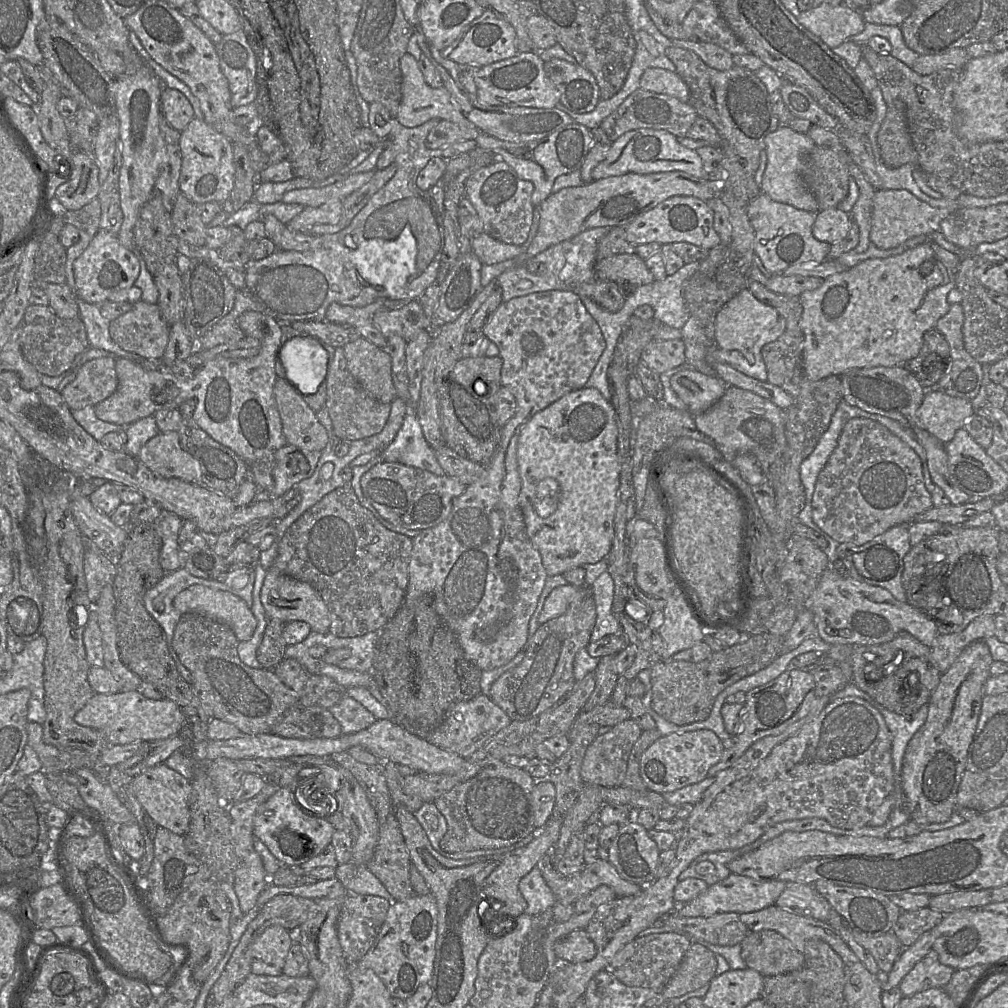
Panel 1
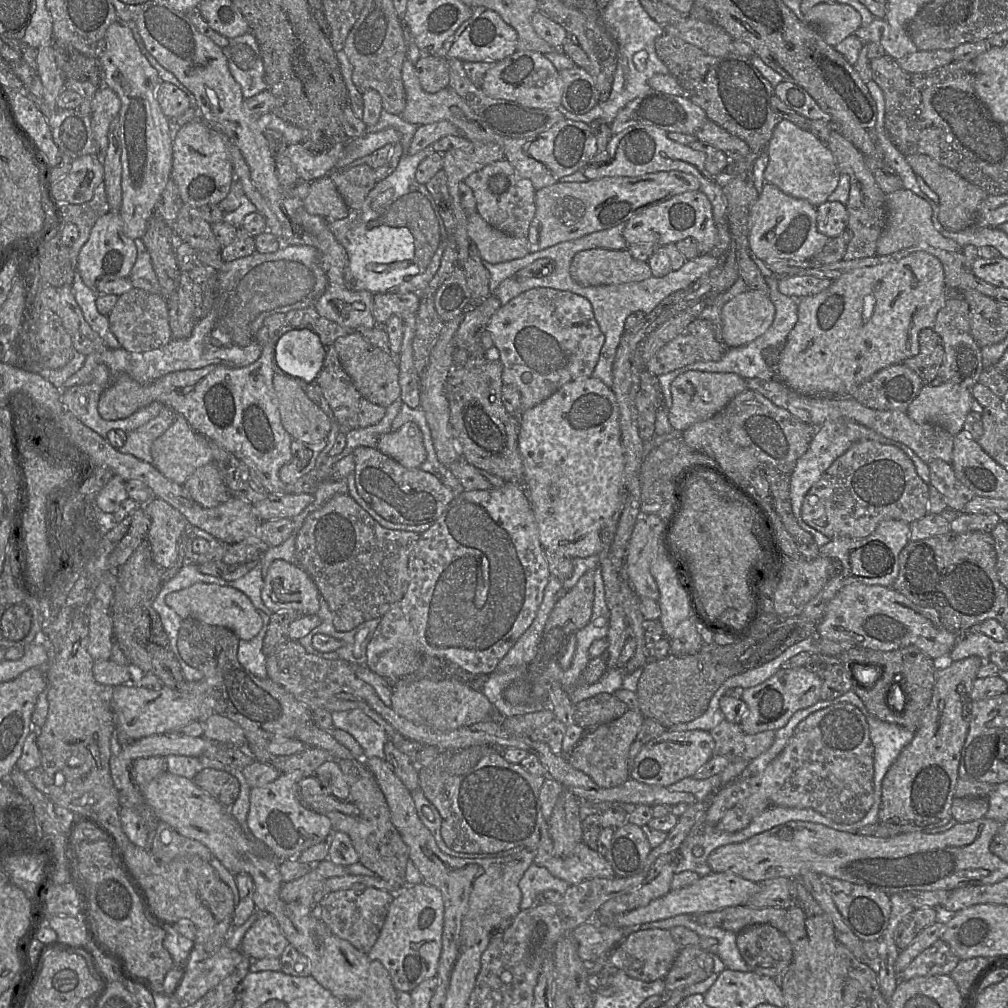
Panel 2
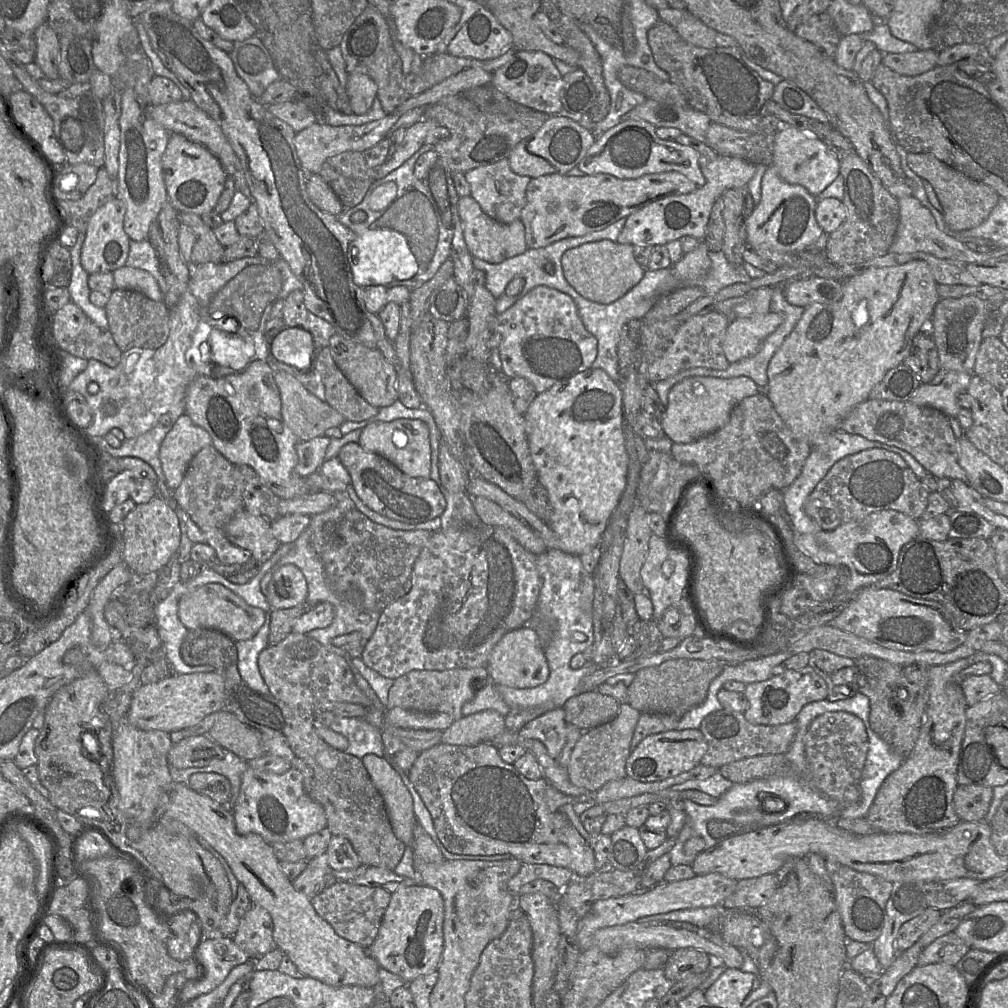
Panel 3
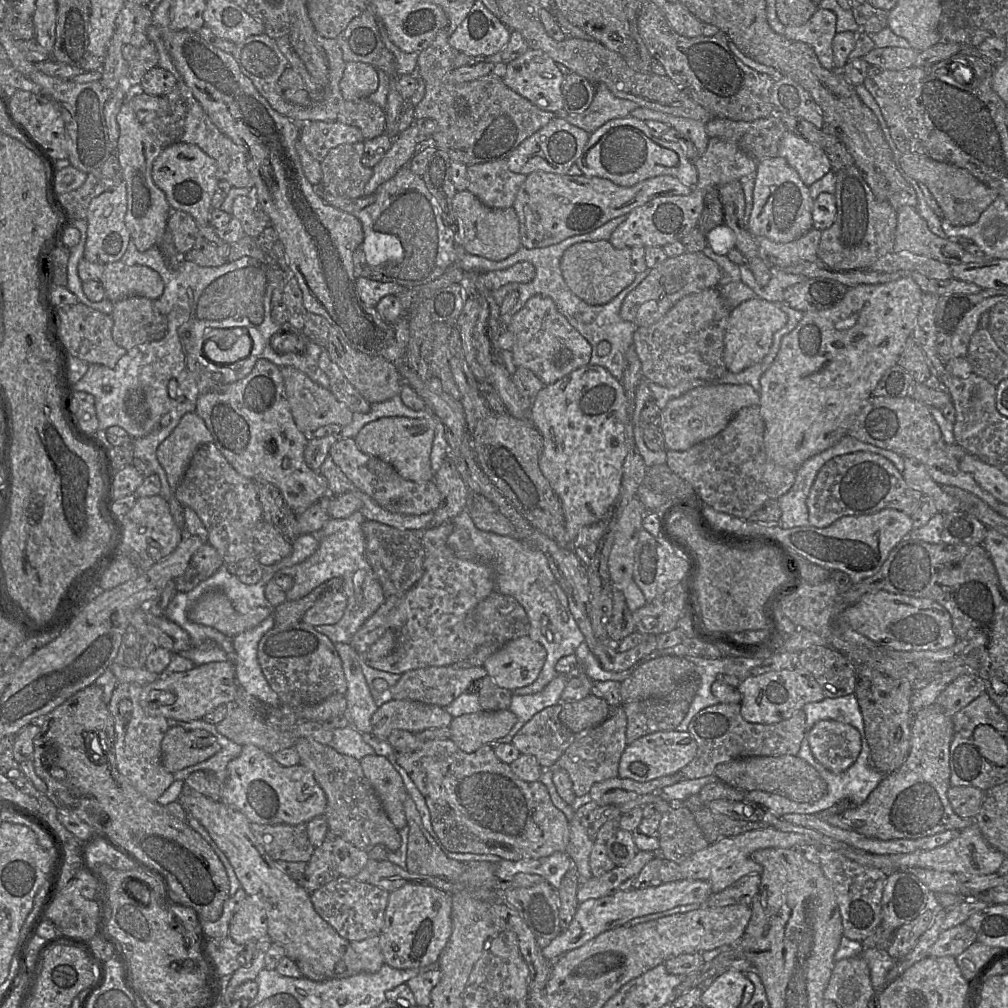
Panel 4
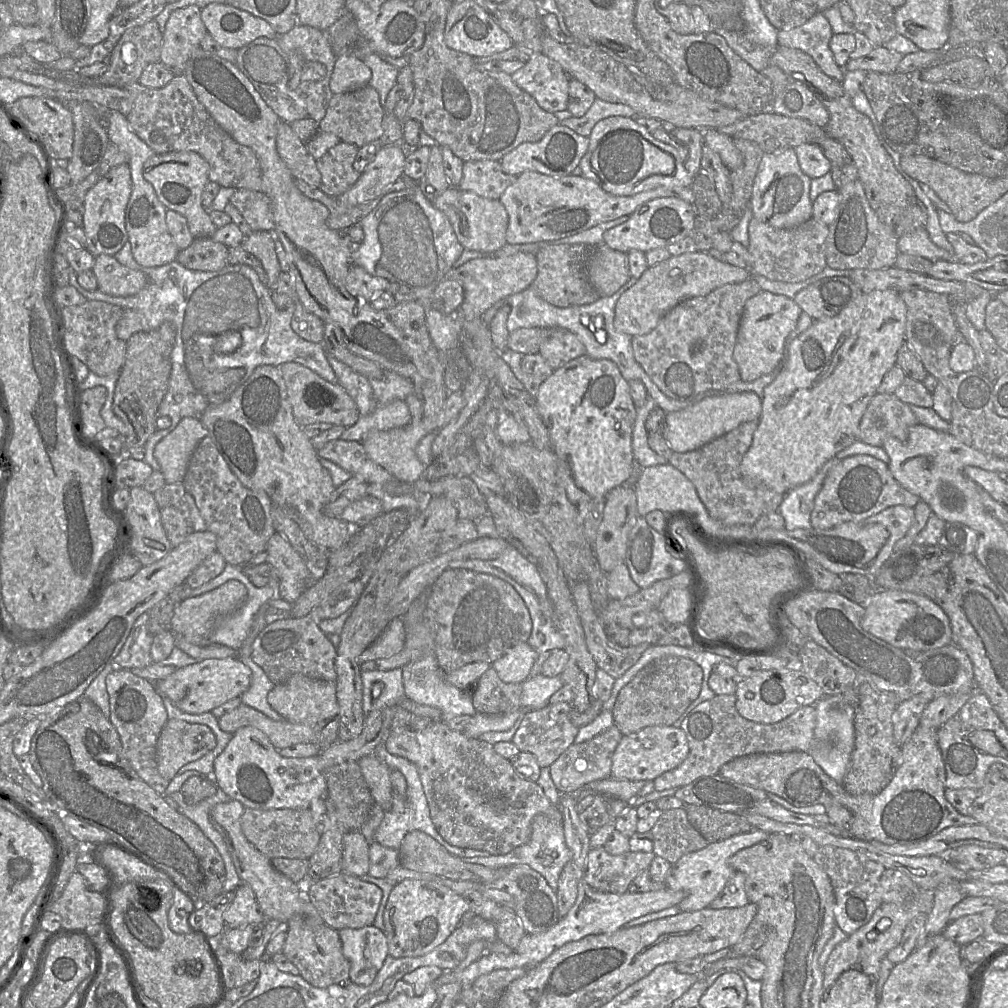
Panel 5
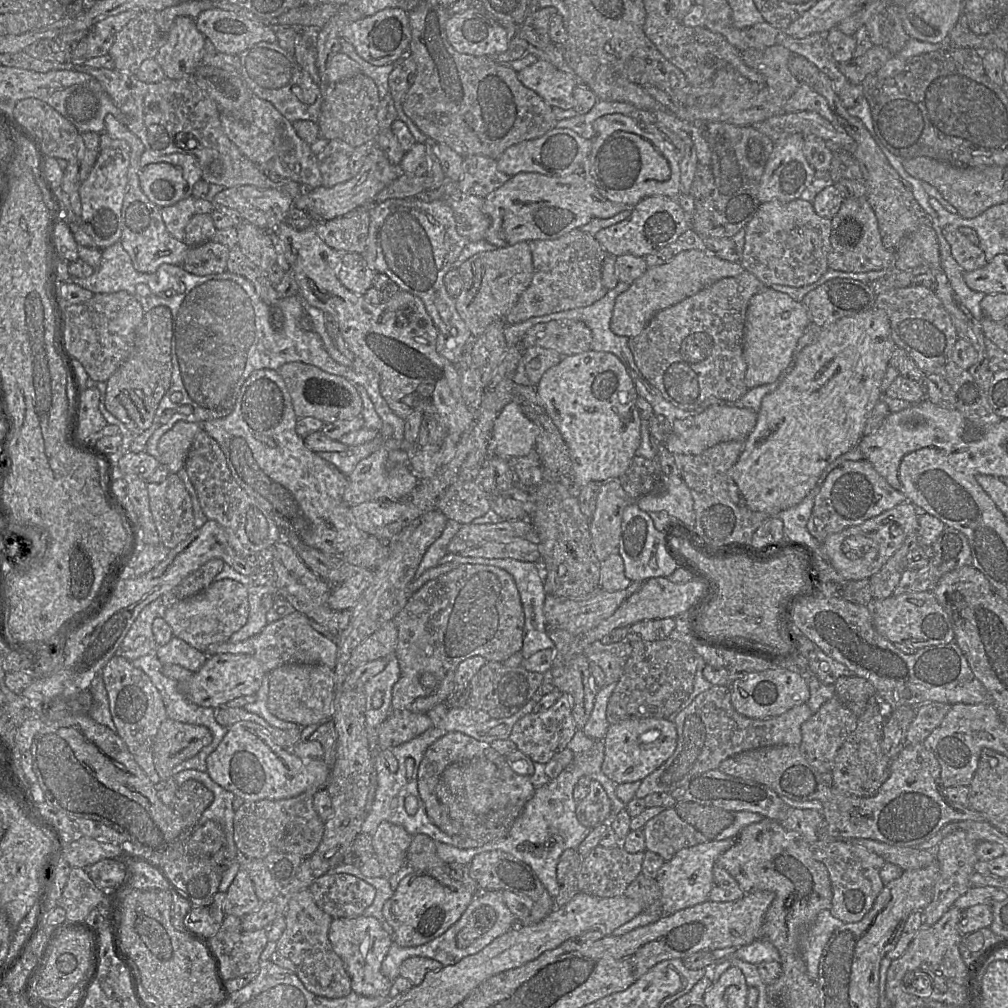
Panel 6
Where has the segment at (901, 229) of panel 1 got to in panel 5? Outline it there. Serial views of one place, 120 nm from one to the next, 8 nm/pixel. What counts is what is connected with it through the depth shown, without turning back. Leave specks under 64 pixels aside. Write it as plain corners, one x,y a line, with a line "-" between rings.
918,228
898,238
899,253
916,255
932,262
953,261
954,254
936,246
930,239
926,228

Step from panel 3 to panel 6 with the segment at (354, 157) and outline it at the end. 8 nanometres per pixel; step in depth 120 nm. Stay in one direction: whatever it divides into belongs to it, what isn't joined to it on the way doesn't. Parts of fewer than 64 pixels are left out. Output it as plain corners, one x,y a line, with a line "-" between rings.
343,140
328,141
324,149
317,155
323,187
330,188
353,178
349,161
354,149

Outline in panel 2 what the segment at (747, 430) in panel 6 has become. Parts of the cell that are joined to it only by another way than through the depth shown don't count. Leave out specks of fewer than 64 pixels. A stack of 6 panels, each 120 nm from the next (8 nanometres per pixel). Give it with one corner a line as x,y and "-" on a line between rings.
688,371
671,383
672,407
668,419
674,430
684,432
690,426
706,421
726,407
737,395
748,390
746,380
734,373

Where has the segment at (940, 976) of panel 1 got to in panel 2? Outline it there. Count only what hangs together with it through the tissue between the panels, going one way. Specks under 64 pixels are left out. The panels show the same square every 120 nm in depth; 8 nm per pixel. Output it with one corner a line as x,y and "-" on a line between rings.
942,939
921,952
900,974
899,980
919,976
950,975
960,959

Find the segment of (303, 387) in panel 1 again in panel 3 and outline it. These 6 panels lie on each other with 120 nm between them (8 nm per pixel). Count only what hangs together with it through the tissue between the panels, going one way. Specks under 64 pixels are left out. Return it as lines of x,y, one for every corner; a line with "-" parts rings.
284,327
269,339
271,357
301,371
314,368
314,342
310,332
300,327

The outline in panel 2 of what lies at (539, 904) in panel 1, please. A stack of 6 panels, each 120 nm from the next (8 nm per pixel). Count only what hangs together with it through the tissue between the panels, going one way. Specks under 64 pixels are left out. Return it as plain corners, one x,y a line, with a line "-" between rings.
532,863
519,881
522,898
520,909
525,910
537,903
537,896
547,890
554,890
563,895
569,884
554,877
546,868

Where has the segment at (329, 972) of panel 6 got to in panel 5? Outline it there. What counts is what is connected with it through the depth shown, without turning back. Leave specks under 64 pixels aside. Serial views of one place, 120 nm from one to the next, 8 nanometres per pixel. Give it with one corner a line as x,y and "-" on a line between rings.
301,915
293,916
286,923
286,939
282,952
299,970
301,977
318,988
327,988
332,984
345,986
350,981
350,962
343,955
338,931
323,923
309,926

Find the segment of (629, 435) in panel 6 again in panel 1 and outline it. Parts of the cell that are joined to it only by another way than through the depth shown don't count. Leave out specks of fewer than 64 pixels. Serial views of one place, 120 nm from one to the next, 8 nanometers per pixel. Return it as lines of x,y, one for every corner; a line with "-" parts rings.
596,388
569,392
536,413
522,428
517,443
521,478
519,506
526,531
539,551
547,576
595,564
606,559
614,538
614,517
618,504
621,465
617,455
618,430
615,410

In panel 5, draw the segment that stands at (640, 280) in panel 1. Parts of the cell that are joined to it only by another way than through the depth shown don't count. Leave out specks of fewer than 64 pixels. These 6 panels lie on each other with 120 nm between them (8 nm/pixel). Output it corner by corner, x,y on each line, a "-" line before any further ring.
605,243
591,245
587,248
586,261
587,278
600,297
608,297
616,293
631,278
628,255
611,249

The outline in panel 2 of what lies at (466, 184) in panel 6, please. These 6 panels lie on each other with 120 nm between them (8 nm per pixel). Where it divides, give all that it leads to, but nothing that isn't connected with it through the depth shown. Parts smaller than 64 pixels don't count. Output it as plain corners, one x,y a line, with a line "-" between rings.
502,159
493,162
479,171
470,174
464,182
471,188
476,200
476,212
493,228
514,237
526,237
535,215
535,192
529,179
518,175
512,165

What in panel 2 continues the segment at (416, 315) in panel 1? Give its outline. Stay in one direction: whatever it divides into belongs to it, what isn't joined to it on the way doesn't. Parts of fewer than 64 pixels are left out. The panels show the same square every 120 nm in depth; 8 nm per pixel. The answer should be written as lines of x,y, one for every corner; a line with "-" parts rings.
413,292
376,293
373,295
373,317
380,326
393,315
405,321
416,316
420,301
420,294

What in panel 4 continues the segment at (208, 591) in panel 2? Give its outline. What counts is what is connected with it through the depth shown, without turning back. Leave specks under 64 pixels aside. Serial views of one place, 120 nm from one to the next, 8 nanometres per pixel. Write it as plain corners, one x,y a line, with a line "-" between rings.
212,590
203,594
190,607
187,618
191,622
212,627
233,638
256,627
270,614
271,610
266,607
256,607
246,614
239,614
222,591

